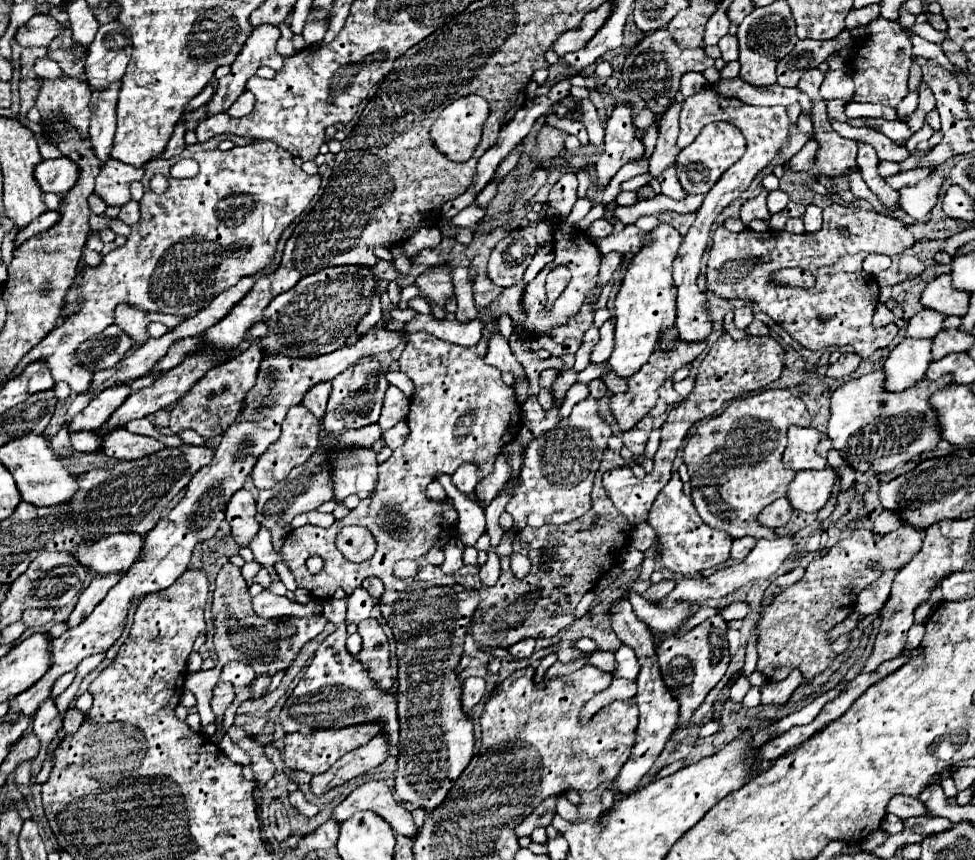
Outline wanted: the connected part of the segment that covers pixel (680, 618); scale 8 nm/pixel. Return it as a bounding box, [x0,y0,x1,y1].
[629,592,691,634]

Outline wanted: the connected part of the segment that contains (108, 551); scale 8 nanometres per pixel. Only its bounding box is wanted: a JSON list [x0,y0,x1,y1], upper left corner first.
[75,534,143,574]

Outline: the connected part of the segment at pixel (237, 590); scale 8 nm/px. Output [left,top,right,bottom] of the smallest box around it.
[213,564,327,676]

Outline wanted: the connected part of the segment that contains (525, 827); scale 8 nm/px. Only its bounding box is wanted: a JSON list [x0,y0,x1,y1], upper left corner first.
[515,796,559,836]

